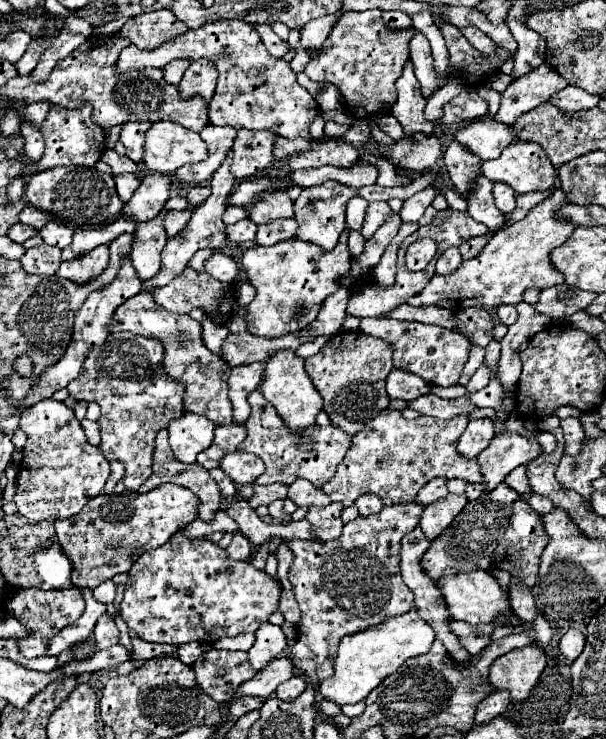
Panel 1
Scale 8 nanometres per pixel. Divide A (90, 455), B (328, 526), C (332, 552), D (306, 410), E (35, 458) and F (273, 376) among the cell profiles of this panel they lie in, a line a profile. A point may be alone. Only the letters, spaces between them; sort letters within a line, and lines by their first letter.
A E
B
C
D F

